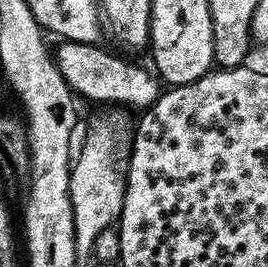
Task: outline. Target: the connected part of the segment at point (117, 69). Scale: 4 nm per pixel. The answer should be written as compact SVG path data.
M66 40L58 43L59 51L54 51L53 57L55 63L59 65L61 76L65 76L65 80L69 84L69 88L80 99L88 98L91 102L103 102L99 104L110 104L115 108L132 108L131 106L139 106L138 108L146 108L151 106L161 93L161 82L158 77L150 69L147 70L143 66L138 66L135 62L126 62L123 58L118 58L115 54L110 54L103 47L103 44L94 42L68 42Z

